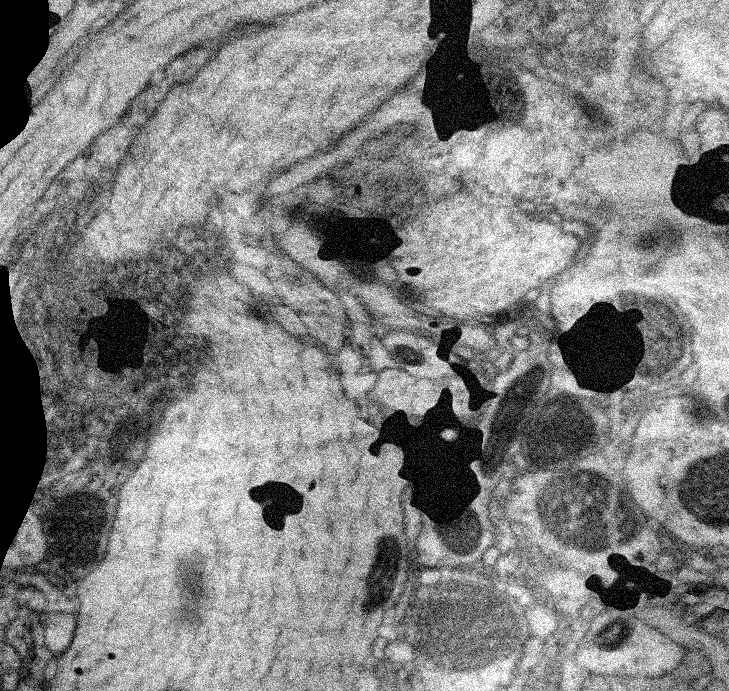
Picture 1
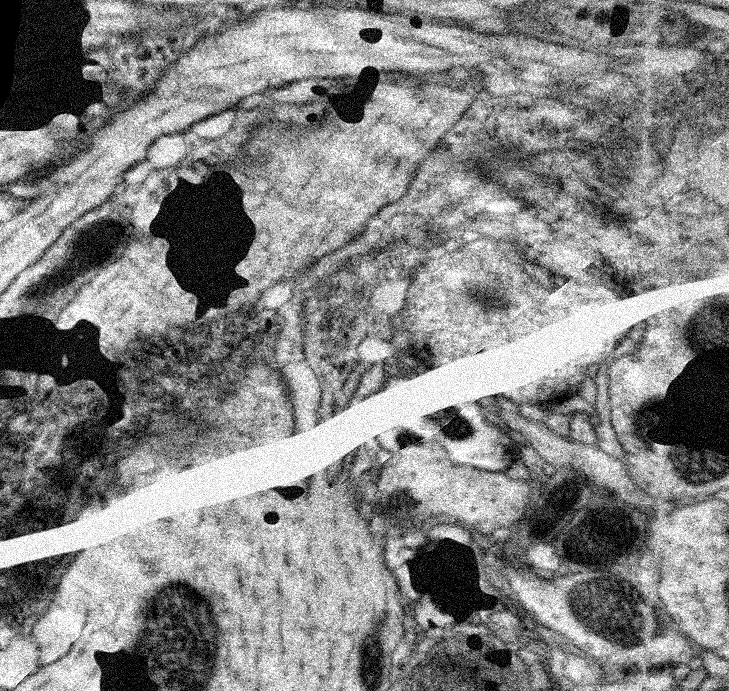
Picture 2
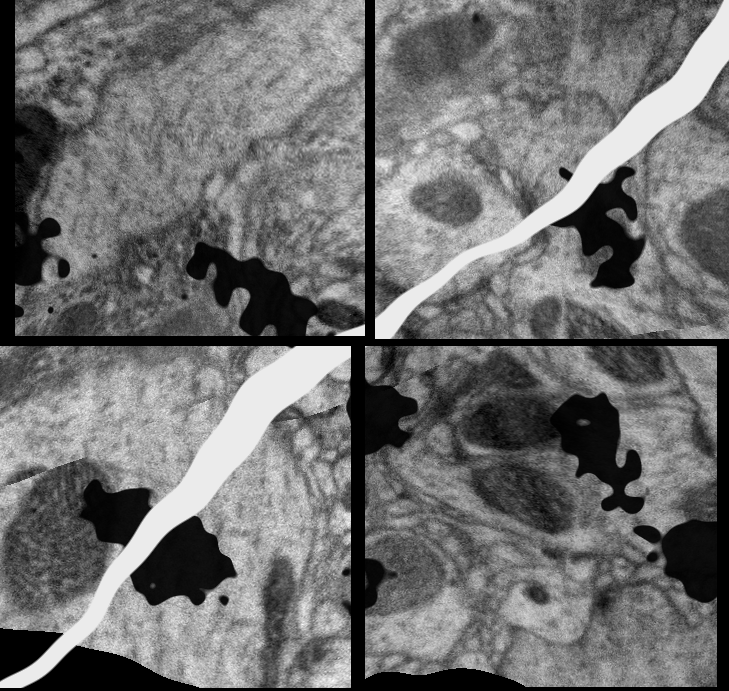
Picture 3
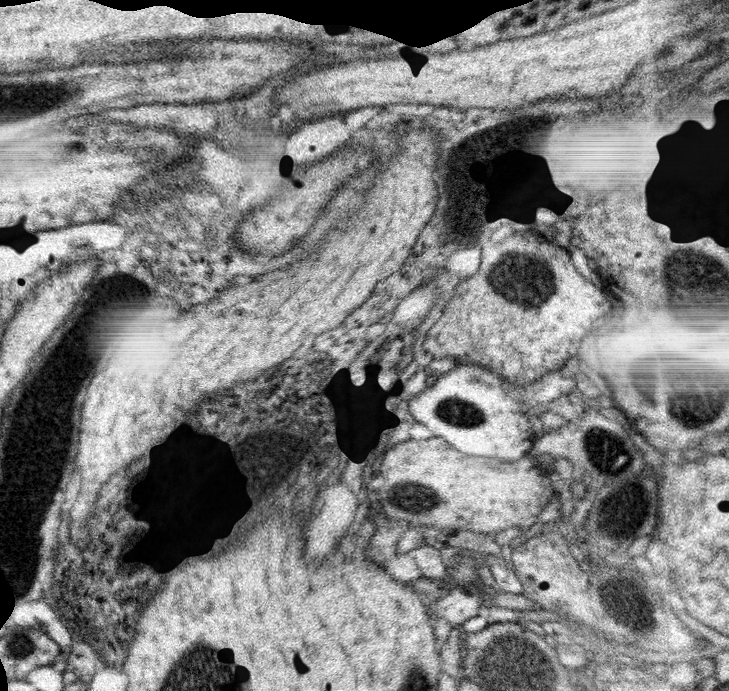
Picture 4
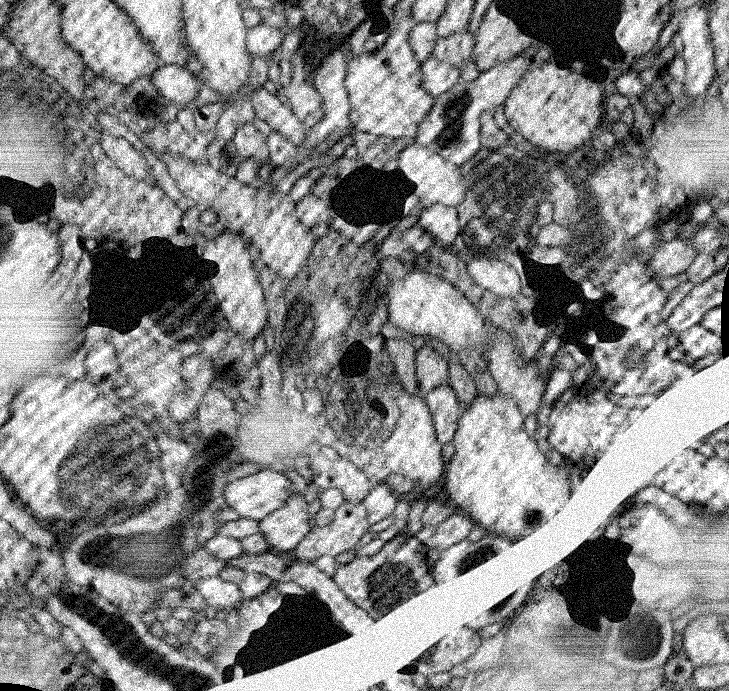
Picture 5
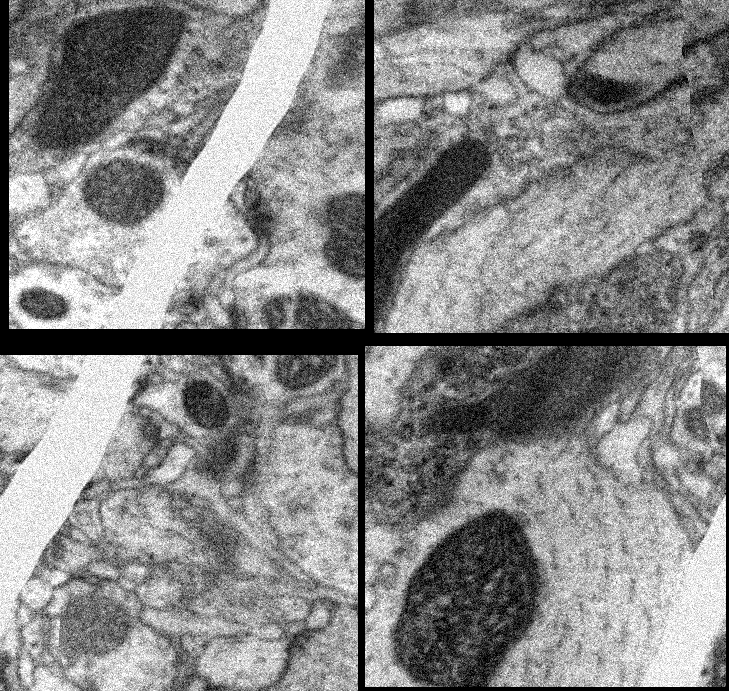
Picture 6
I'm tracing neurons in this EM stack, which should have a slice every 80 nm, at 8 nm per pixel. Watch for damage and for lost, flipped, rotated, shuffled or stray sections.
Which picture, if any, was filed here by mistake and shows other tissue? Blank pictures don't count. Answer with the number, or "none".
5

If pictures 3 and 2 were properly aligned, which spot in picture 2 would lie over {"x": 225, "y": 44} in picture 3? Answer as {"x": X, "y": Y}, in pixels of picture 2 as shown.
{"x": 312, "y": 171}

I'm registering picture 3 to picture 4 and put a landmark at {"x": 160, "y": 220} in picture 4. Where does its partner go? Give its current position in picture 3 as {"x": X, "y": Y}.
{"x": 42, "y": 42}

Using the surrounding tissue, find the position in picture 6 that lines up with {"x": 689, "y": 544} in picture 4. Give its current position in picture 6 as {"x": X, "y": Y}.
{"x": 283, "y": 491}

